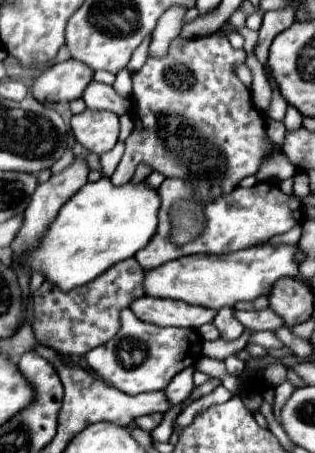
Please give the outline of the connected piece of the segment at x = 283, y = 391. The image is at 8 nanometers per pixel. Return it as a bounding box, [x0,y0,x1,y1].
[274,382,294,422]

